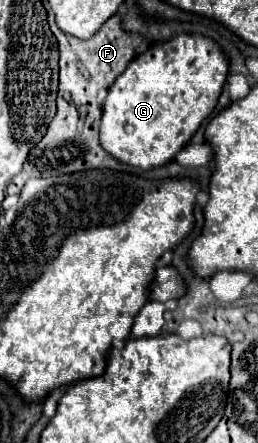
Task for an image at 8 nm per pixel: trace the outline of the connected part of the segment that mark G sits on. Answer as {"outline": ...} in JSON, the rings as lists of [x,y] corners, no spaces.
{"outline":[[[178,34],[136,56],[110,86],[102,106],[100,144],[118,162],[152,170],[168,164],[212,114],[228,76],[228,58],[200,34]]]}

